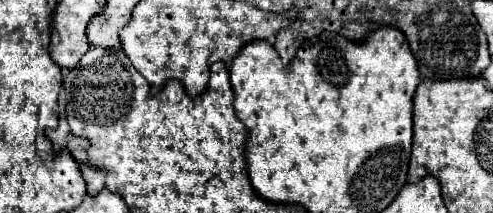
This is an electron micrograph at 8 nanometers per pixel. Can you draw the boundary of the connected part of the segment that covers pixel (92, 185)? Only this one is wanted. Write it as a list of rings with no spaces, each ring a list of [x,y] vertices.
[[[80,161],[80,169],[84,175],[84,181],[88,185],[88,195],[98,195],[104,189],[104,177],[106,171],[104,169],[94,169],[88,165],[88,161]]]

